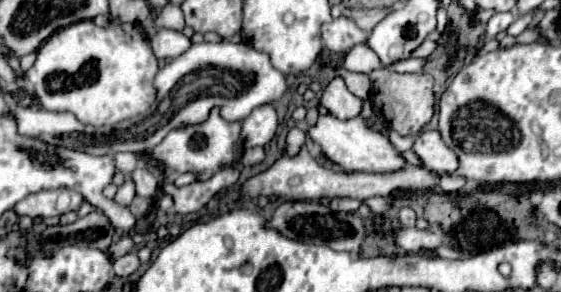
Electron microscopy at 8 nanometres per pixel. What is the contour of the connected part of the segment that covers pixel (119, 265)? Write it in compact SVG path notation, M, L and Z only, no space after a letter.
M127 252L125 256L113 260L113 270L115 270L117 276L129 276L139 268L139 264L141 262L137 258L137 252Z

